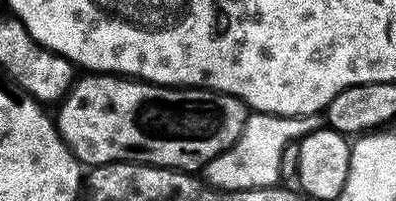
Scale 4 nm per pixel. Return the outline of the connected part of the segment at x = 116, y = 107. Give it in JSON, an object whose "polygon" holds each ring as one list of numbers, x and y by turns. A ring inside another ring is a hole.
{"polygon":[[86,72,81,76,74,80,64,101,60,102,56,110,58,113,55,113,55,124,65,146,85,167,116,161,137,161,141,165,158,165,160,169,201,171,208,161,215,159,237,142,245,126,247,106,230,93,153,85,149,81,109,73]]}

